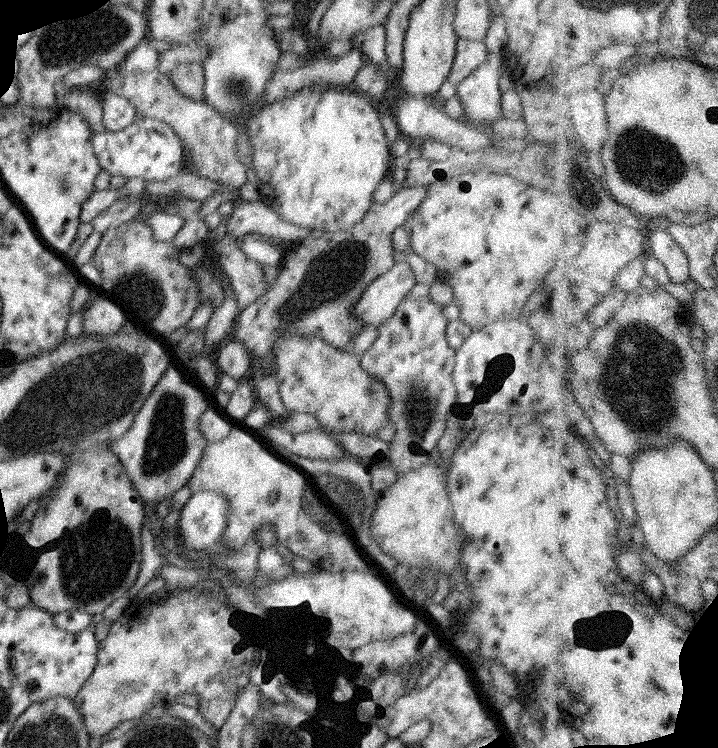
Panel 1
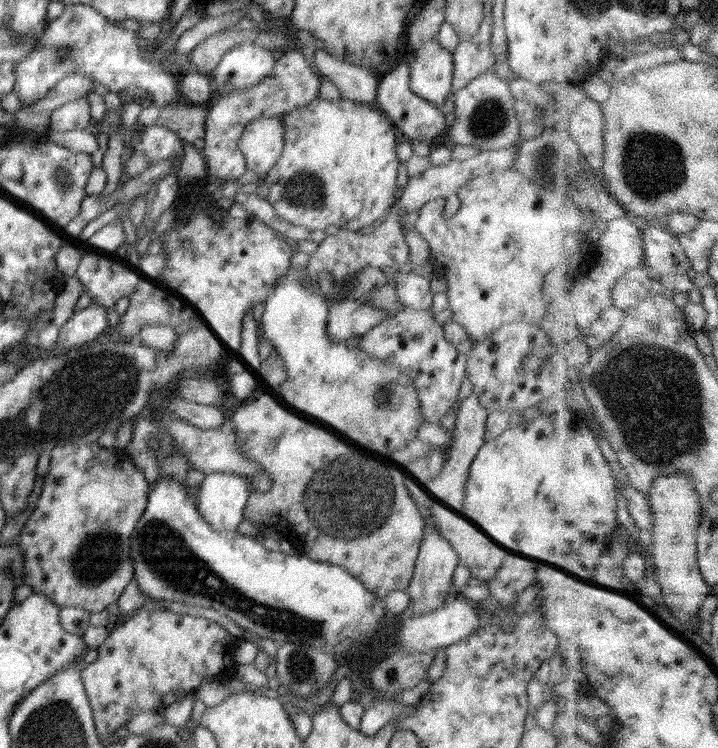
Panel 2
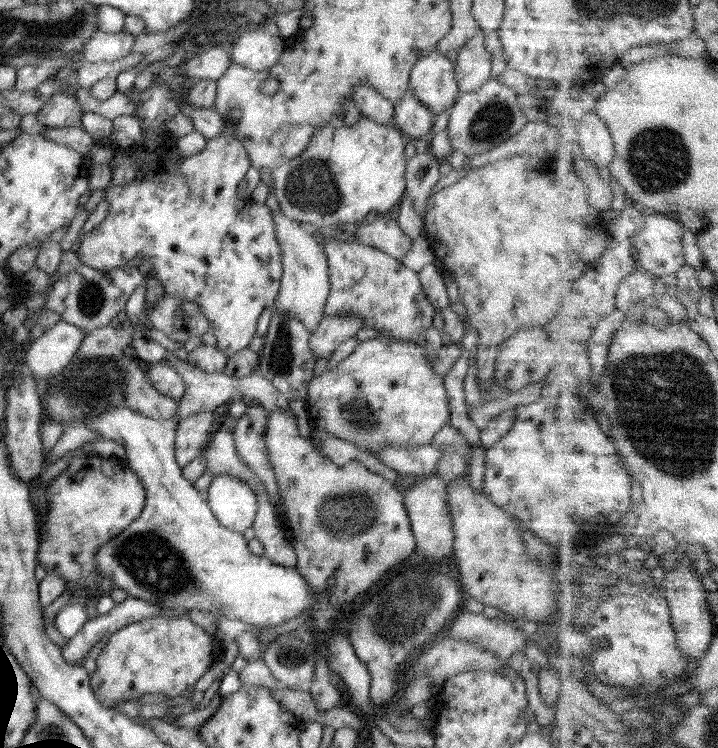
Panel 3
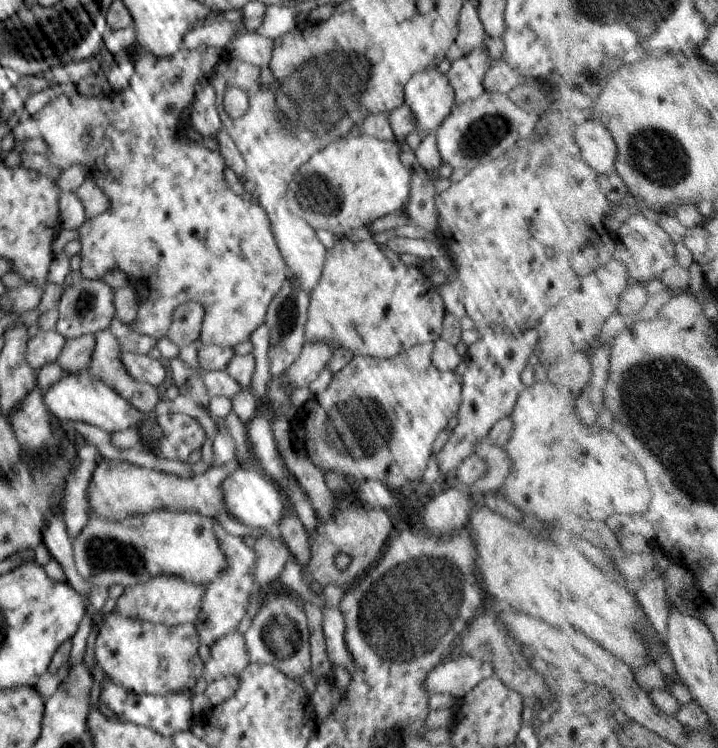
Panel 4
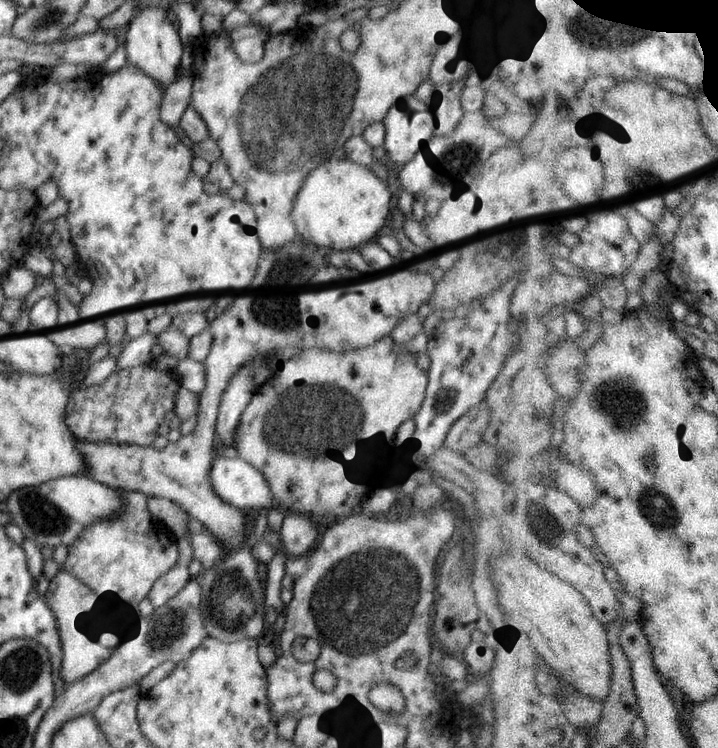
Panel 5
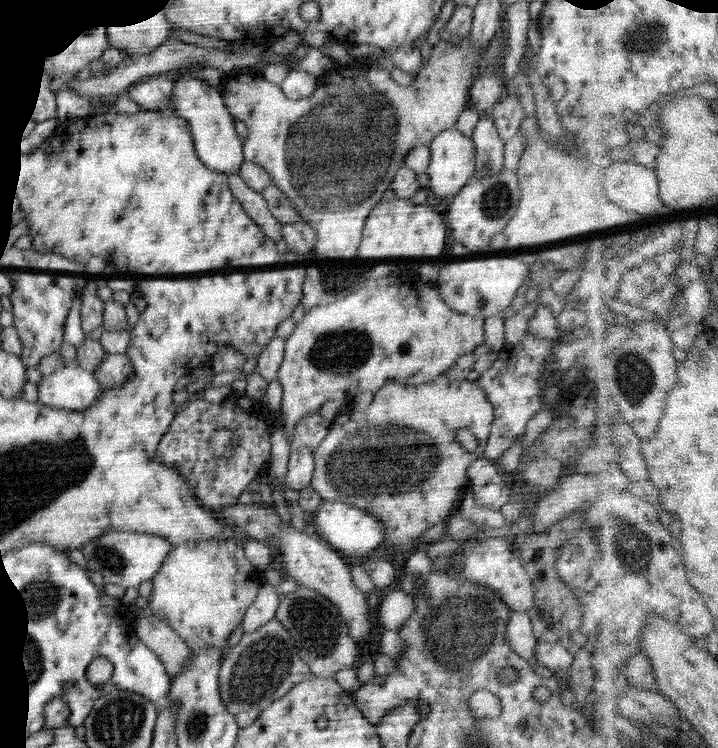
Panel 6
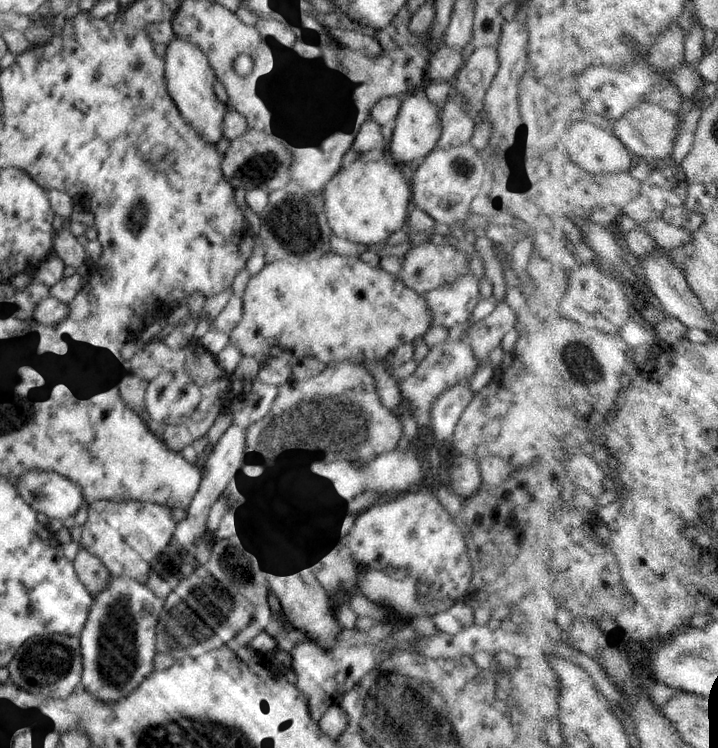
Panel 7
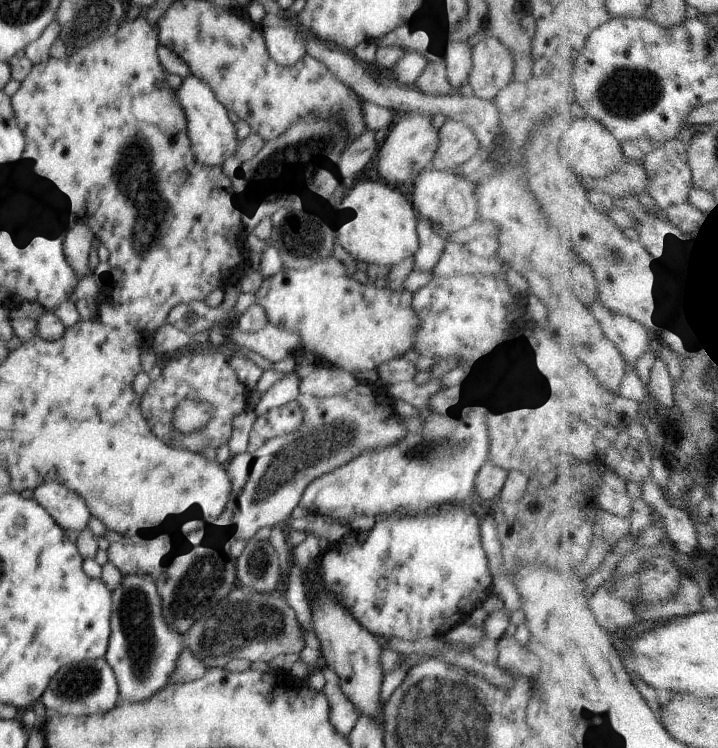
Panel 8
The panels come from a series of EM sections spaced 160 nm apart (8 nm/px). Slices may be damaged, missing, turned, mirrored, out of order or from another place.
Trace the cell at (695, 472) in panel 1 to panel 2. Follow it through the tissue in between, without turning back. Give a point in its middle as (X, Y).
(679, 511)

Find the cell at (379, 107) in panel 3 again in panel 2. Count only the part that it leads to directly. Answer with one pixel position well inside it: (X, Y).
(357, 84)

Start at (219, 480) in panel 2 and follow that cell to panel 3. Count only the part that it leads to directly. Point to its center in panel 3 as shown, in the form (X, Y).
(235, 504)

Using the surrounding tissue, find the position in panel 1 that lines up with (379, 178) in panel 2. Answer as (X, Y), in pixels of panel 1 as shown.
(376, 179)

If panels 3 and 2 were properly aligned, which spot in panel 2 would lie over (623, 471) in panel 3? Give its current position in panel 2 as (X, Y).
(619, 477)

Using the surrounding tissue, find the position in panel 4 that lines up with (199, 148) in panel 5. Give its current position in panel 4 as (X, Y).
(217, 148)

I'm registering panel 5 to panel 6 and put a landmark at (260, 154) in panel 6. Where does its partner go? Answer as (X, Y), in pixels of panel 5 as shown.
(212, 113)

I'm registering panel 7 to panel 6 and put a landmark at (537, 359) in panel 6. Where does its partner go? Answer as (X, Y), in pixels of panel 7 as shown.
(489, 344)

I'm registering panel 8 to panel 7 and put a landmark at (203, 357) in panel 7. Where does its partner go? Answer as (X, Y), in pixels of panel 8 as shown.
(217, 376)

